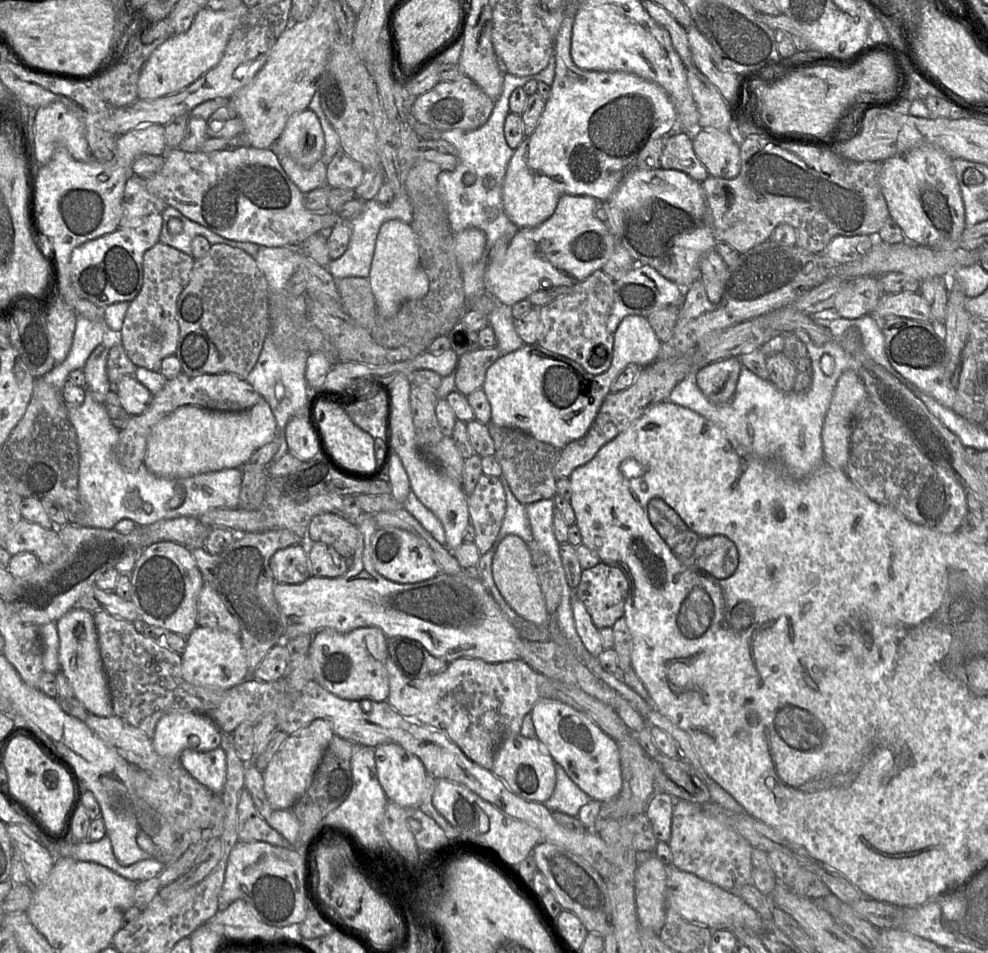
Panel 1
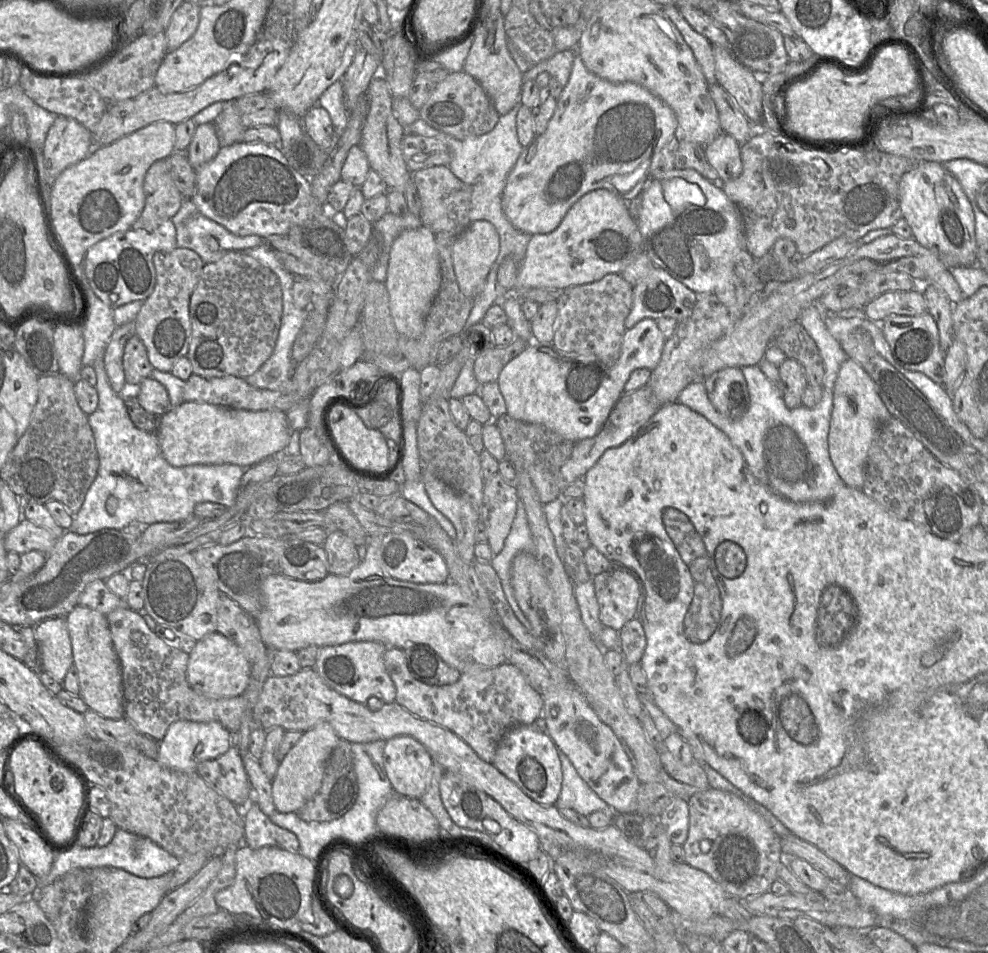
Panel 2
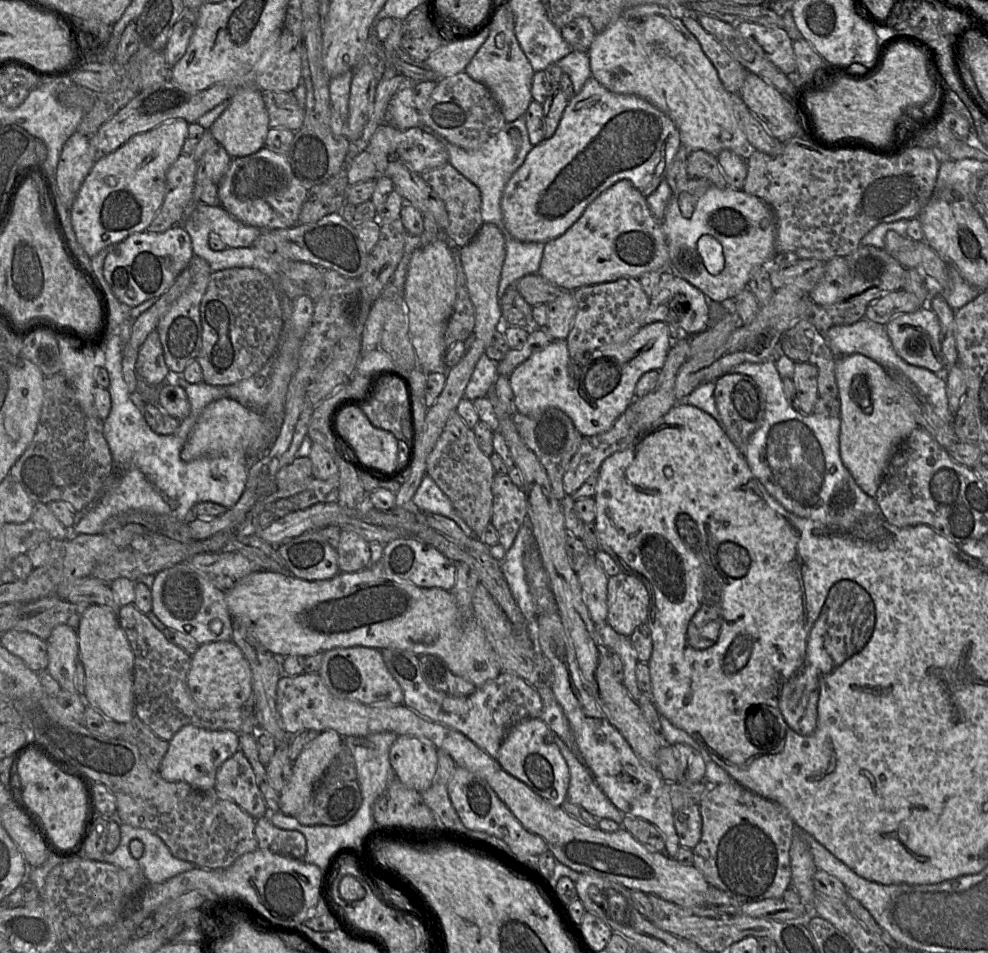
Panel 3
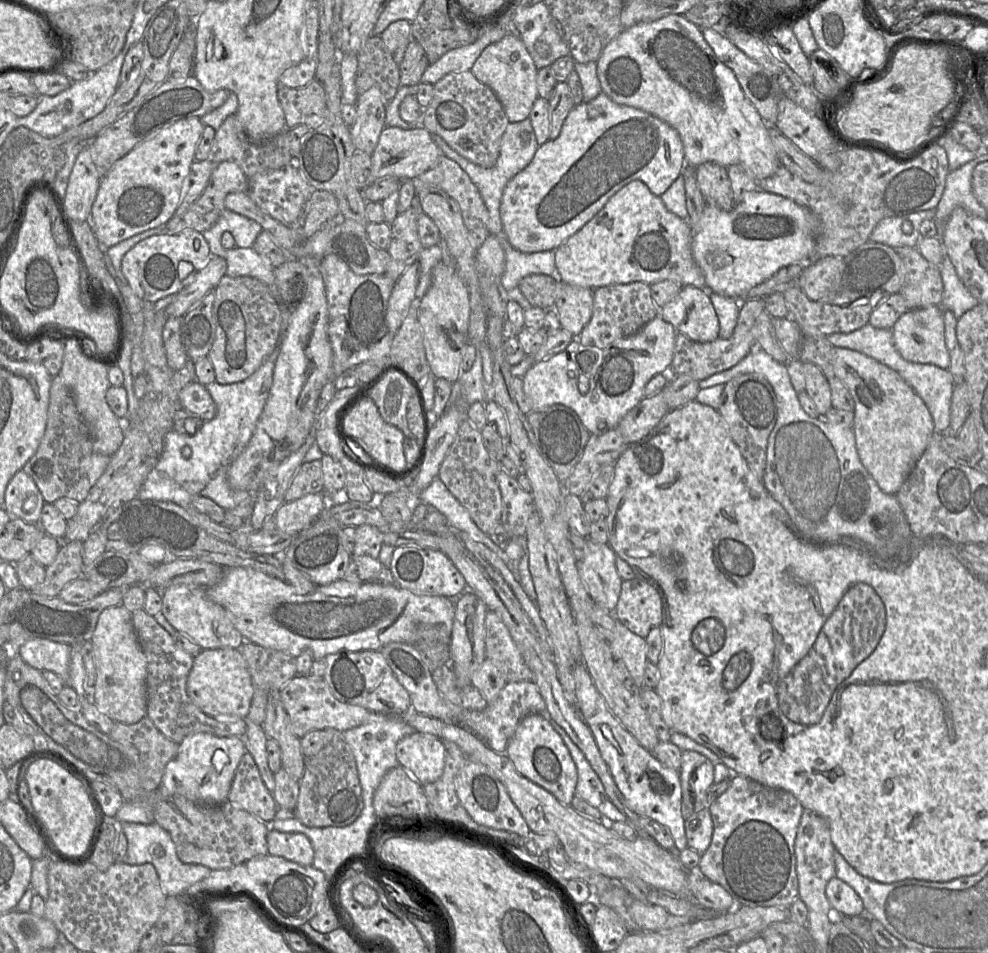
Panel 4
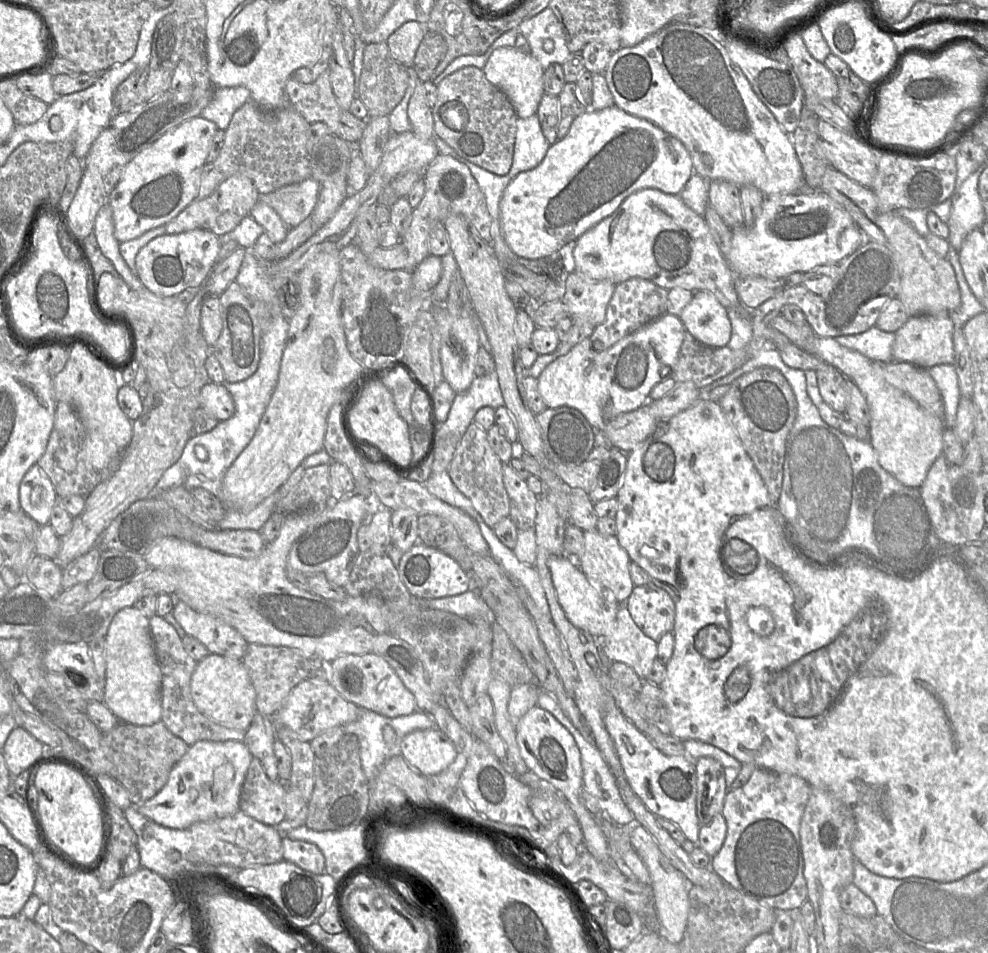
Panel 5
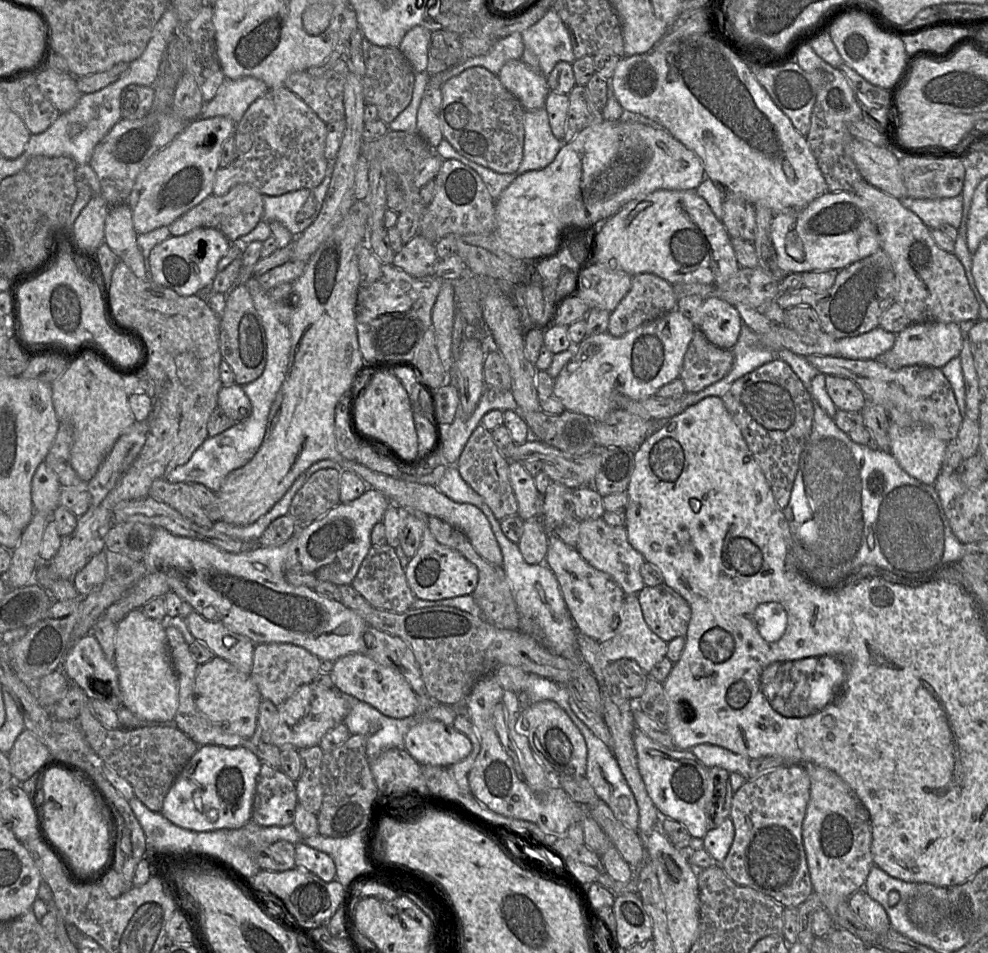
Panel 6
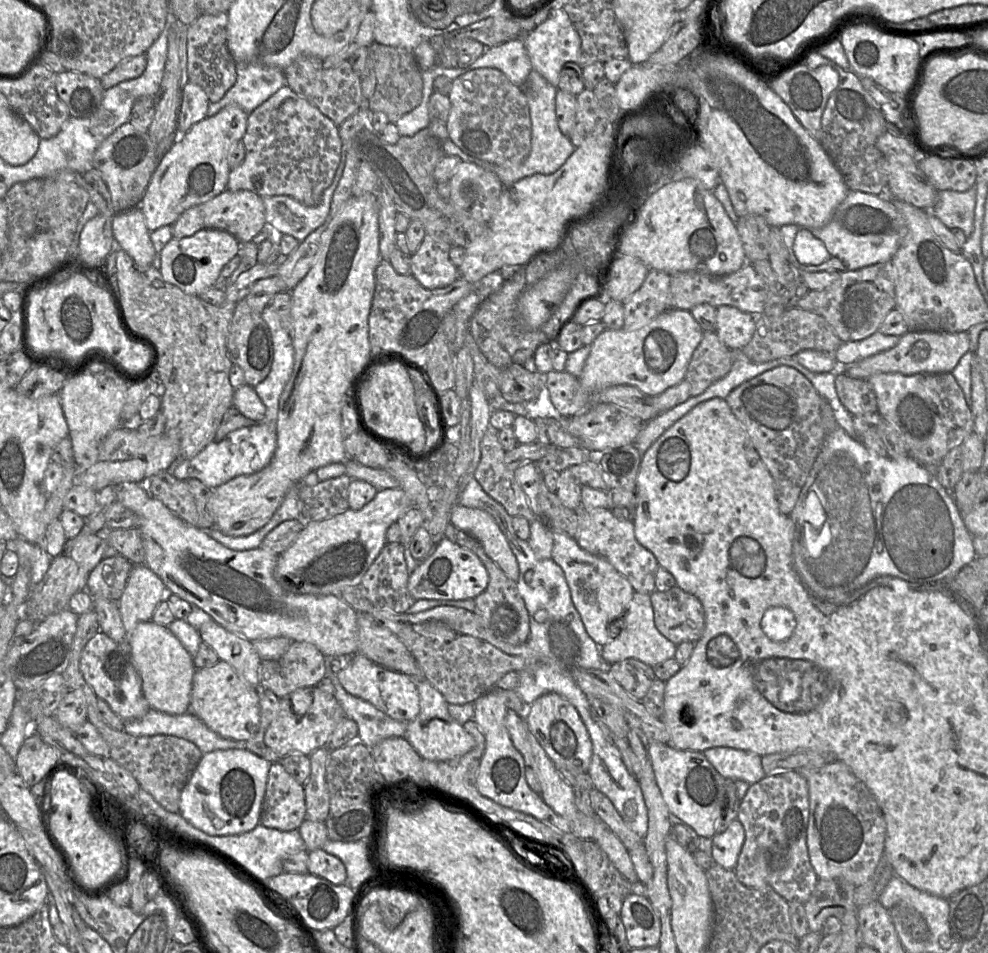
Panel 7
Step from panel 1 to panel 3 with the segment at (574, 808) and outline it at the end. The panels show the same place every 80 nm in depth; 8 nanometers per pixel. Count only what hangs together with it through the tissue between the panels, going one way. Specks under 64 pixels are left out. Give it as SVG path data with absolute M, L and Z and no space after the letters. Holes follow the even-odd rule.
M554 735L554 740L569 769L567 801L581 806L598 819L607 818L621 824L625 814L619 811L606 797L590 771L575 756L568 745L559 736Z

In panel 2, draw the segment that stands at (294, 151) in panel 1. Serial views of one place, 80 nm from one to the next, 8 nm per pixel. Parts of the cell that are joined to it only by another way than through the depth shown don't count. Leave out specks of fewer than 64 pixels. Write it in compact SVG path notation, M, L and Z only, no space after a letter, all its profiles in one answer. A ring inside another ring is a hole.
M315 105L302 117L304 131L321 148L330 151L338 142L329 113L322 107Z

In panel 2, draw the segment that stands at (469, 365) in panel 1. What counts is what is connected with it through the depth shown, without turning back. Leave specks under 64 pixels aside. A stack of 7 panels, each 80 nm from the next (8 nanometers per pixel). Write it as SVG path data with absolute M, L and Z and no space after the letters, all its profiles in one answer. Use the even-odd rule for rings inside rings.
M516 339L508 346L481 351L473 360L473 372L480 385L496 381L505 365L522 353L532 342Z

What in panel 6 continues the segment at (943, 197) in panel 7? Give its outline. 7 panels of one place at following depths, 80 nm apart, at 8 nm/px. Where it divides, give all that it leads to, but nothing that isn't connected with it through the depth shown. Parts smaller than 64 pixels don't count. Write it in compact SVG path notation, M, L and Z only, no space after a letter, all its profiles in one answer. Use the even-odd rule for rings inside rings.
M957 195L941 199L898 199L903 206L914 212L930 229L942 224L959 228L963 217L963 197Z

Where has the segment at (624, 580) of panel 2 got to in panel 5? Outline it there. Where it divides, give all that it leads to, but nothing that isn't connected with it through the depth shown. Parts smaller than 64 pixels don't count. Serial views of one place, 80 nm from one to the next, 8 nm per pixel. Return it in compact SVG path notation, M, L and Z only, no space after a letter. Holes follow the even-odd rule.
M656 584L635 585L624 605L635 624L649 638L658 641L665 633L672 633L675 604Z

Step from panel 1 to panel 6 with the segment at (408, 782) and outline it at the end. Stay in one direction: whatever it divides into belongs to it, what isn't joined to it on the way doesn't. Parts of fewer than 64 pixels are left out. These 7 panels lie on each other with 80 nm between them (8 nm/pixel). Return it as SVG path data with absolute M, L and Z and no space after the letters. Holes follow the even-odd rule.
M421 717L406 733L404 749L421 765L448 766L468 756L472 744L452 726Z

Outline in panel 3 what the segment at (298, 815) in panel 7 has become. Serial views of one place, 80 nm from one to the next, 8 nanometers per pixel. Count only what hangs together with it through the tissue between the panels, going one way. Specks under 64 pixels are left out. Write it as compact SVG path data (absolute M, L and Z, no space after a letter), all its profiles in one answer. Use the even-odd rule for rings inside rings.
M241 750L219 767L214 791L220 798L234 802L255 819L270 816L254 770Z

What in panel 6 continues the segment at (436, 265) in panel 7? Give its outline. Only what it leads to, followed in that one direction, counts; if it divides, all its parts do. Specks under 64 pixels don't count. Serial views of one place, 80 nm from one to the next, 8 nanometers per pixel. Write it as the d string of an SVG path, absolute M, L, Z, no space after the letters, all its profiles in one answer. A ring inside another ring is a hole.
M418 234L396 252L392 265L415 277L433 276L439 259L434 244Z

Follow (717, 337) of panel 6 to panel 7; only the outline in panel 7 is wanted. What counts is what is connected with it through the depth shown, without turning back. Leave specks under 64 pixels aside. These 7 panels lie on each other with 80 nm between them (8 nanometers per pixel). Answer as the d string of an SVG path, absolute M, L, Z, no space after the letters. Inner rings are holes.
M719 306L716 310L715 334L730 350L740 350L751 340L756 318L732 306Z

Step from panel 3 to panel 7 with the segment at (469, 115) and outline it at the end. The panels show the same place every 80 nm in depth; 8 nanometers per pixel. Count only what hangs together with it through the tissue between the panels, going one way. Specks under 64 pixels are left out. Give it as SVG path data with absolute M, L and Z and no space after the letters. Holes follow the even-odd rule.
M479 68L454 79L448 97L451 101L451 110L446 122L449 139L464 153L498 166L515 166L525 160L531 149L532 125L529 104L522 87L513 84L498 69Z

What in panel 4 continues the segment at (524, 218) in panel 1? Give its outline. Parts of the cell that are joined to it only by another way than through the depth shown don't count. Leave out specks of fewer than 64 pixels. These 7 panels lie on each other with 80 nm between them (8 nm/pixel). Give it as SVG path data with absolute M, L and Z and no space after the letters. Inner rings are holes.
M602 92L595 99L576 105L559 136L540 145L530 164L506 185L500 205L504 233L521 252L555 251L628 183L641 181L660 196L682 175L685 165L682 140L672 126L643 110L618 104Z

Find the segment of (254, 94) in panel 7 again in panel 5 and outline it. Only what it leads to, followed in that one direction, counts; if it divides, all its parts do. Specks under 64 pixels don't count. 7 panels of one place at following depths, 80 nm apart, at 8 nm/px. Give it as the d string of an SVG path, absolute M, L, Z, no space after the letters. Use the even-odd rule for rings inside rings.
M244 86L216 87L214 94L201 116L226 130L234 113L250 100L250 91Z

